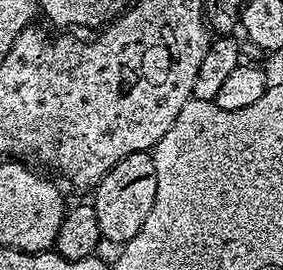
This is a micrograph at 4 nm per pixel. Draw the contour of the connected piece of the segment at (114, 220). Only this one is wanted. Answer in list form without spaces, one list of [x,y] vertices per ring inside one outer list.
[[[142,151],[129,153],[105,177],[99,186],[94,188],[93,206],[97,213],[97,225],[101,229],[106,242],[122,245],[129,242],[145,225],[145,217],[149,217],[149,209],[153,209],[153,197],[157,197],[157,169],[154,154]]]

